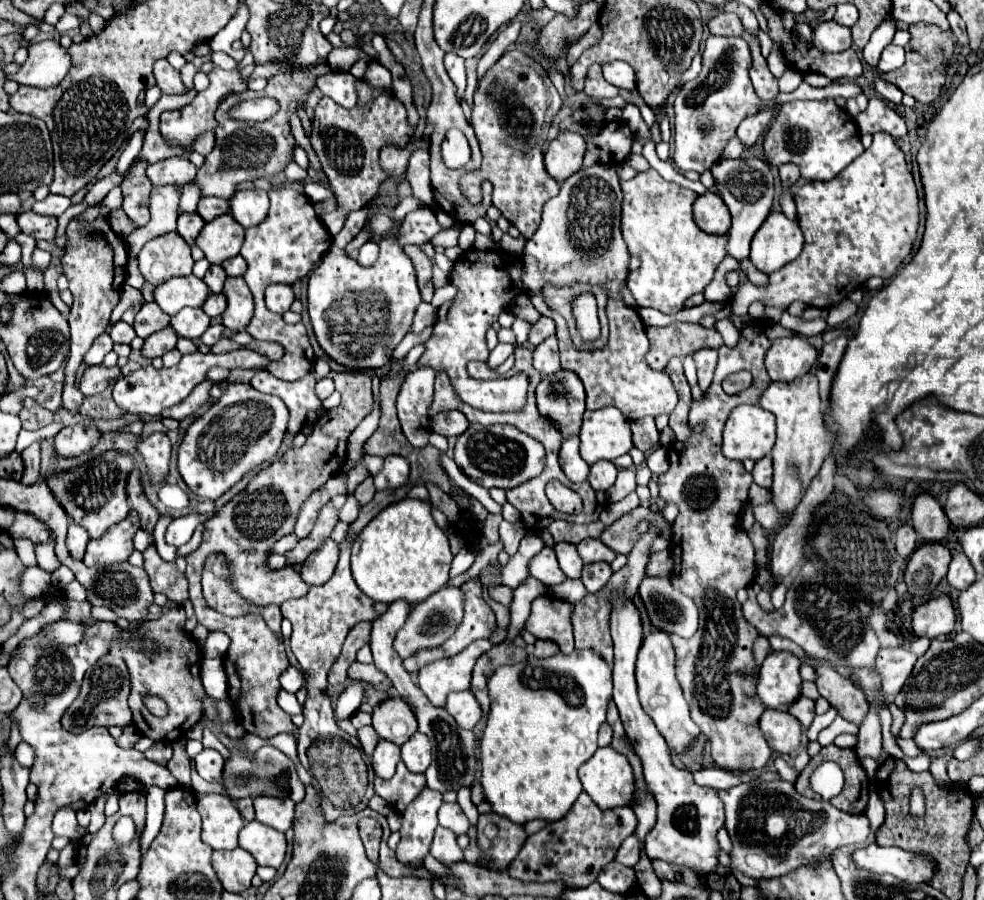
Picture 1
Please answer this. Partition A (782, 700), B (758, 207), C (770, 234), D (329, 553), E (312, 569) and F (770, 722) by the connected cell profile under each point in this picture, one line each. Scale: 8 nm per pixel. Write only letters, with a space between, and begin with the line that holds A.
A
B
C
D E
F

